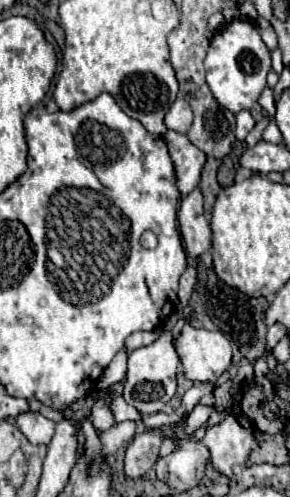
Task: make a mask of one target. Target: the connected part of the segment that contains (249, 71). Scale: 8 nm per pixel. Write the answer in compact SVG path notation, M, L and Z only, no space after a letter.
M236 19L218 29L218 33L212 37L204 67L206 83L216 101L232 113L238 113L242 109L252 109L262 89L266 87L266 75L270 71L270 51L262 43L260 33L252 21Z

